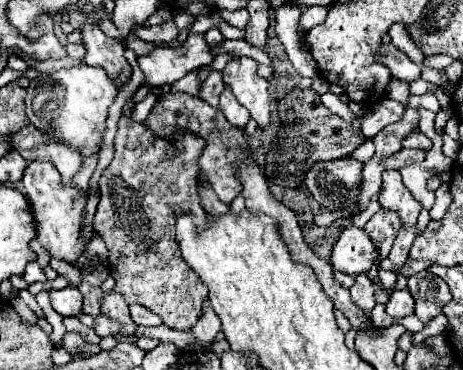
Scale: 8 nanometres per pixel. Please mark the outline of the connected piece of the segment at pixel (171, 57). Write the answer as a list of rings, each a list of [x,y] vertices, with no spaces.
[[[196,18],[196,26],[190,30],[186,42],[178,48],[154,48],[152,54],[138,56],[138,66],[144,74],[146,86],[162,86],[174,84],[186,72],[206,66],[212,62],[210,46],[204,40],[204,32],[212,28],[216,22],[204,22]]]

